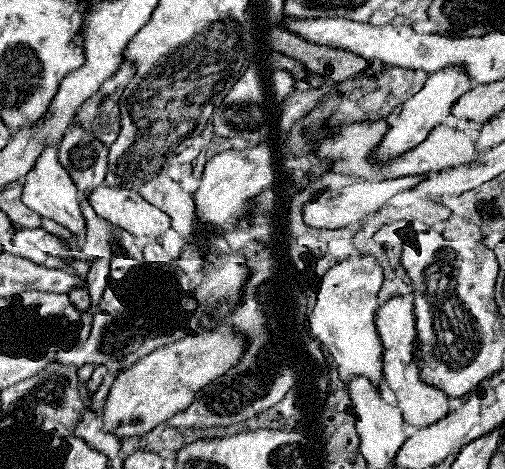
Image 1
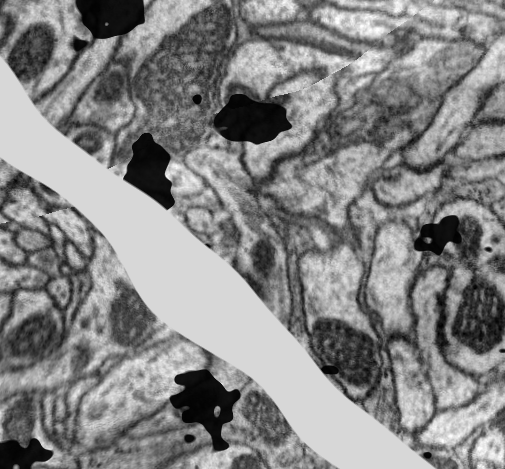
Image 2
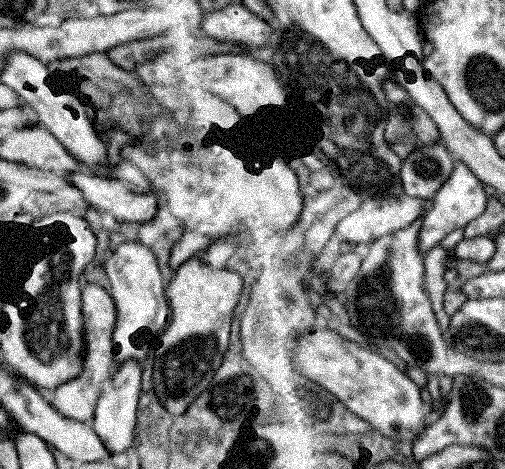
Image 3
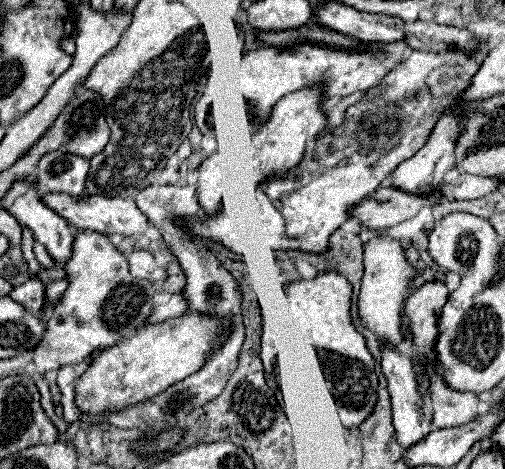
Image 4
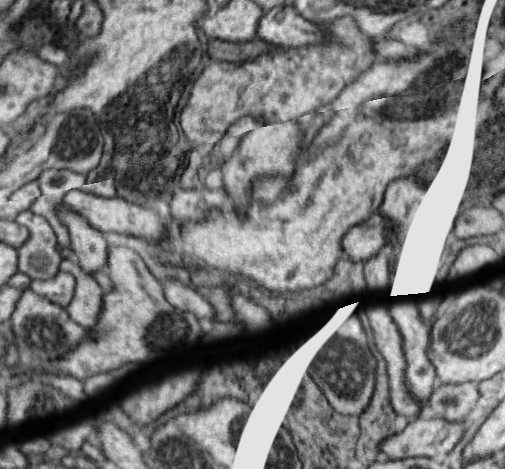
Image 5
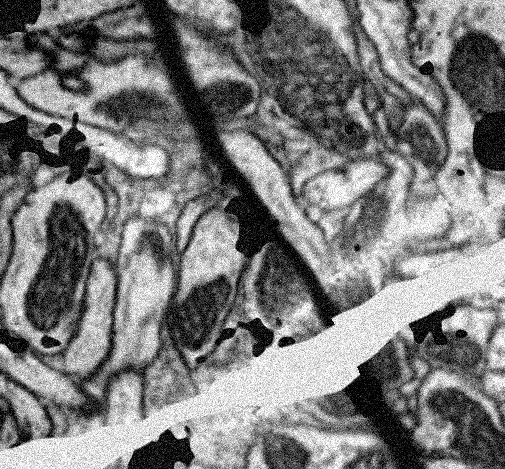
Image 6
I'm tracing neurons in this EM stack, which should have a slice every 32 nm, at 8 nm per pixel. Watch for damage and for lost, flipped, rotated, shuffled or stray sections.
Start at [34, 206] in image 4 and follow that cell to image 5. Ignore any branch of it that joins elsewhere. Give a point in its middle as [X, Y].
[91, 245]

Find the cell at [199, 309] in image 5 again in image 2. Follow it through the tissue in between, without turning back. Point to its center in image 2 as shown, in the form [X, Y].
[201, 219]

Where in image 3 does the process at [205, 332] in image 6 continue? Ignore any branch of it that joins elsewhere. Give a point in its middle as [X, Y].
[190, 350]

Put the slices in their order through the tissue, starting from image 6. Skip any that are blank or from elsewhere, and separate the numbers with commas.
6, 1, 3, 2, 4, 5

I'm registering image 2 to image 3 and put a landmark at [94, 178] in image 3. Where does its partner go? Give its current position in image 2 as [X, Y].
[433, 164]

